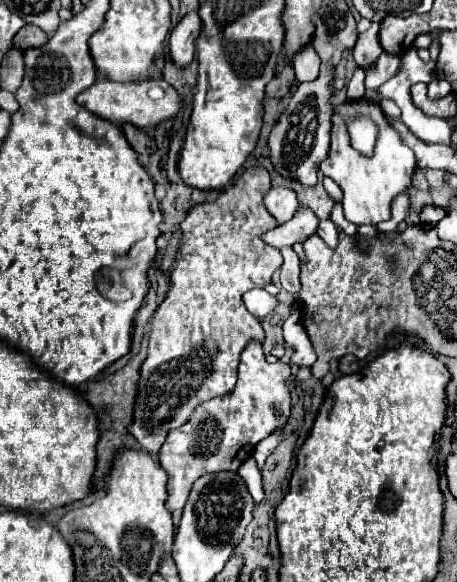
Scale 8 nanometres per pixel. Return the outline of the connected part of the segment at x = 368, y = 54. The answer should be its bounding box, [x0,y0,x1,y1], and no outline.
[353,23,383,67]

